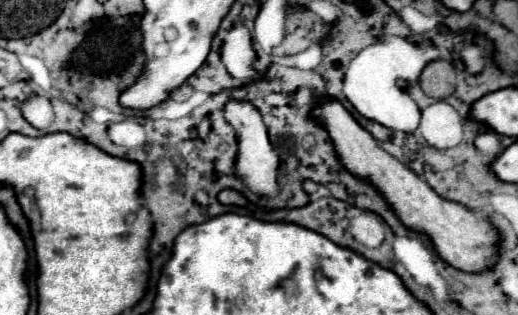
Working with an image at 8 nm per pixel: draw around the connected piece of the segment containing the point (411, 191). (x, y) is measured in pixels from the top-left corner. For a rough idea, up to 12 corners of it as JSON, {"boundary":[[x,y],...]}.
{"boundary":[[338,100],[312,110],[348,172],[464,272],[498,262],[500,230],[440,198]]}

